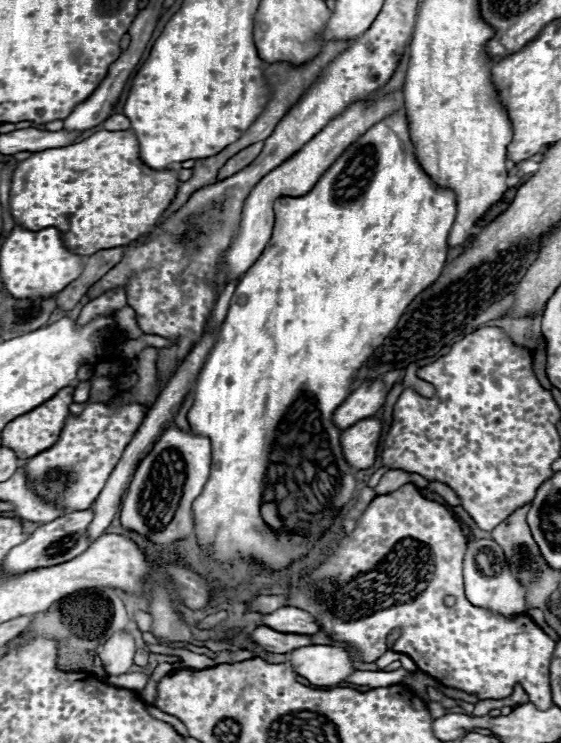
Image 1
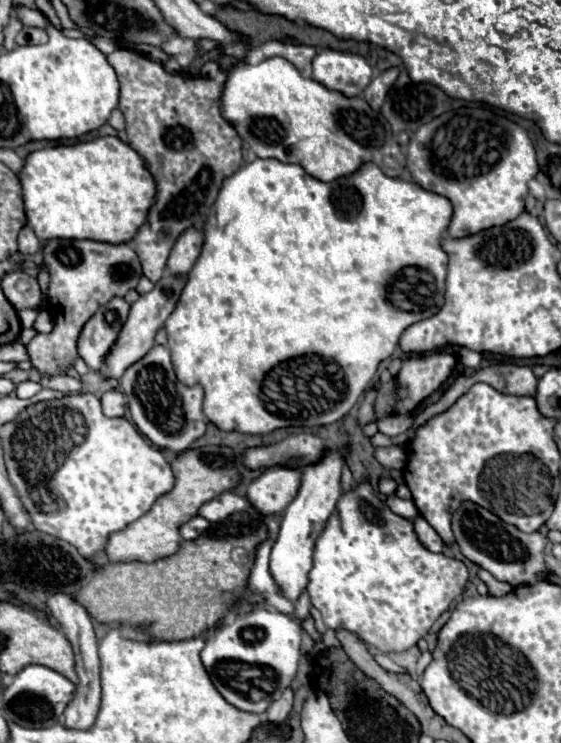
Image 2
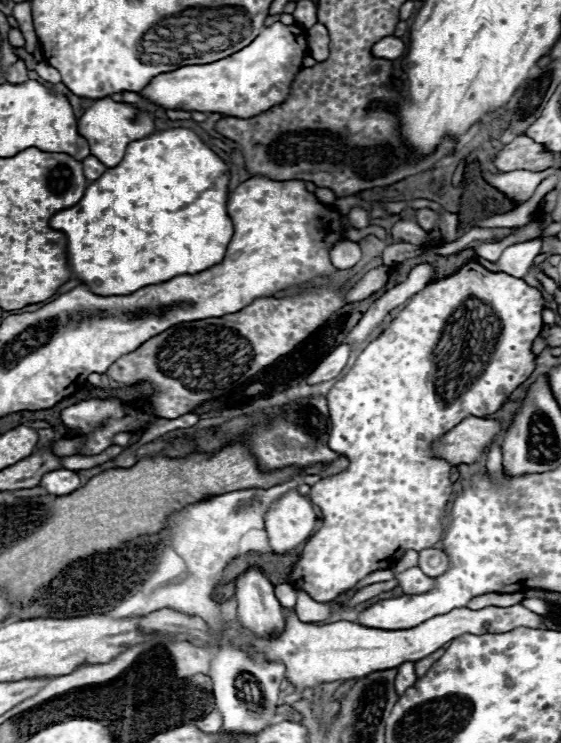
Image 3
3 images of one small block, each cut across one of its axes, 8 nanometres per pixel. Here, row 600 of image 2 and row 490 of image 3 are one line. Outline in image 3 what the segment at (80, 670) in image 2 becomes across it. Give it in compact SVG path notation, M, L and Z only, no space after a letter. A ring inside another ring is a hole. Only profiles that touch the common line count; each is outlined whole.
M52 470L50 474L42 478L42 486L48 490L48 494L66 496L78 490L82 484L80 484L78 474L72 470Z

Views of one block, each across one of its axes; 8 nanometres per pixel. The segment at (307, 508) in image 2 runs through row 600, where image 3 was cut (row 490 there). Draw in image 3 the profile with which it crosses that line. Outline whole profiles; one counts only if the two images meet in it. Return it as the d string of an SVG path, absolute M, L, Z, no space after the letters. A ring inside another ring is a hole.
M296 490L284 494L266 512L266 532L274 554L288 554L300 548L317 530L316 512L308 498Z

